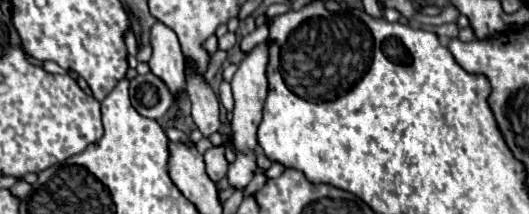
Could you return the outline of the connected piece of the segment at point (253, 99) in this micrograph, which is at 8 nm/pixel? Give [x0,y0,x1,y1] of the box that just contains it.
[228,43,270,187]

